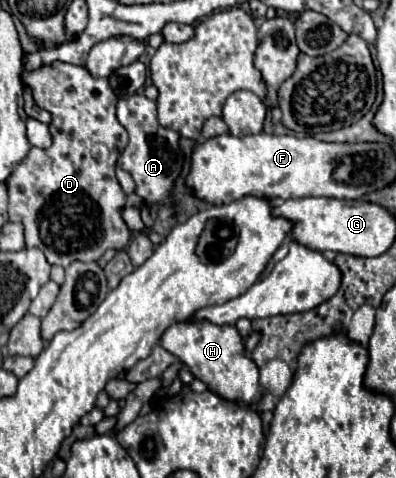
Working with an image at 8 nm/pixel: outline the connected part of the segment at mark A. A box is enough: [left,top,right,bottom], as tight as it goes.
[118,94,182,204]

